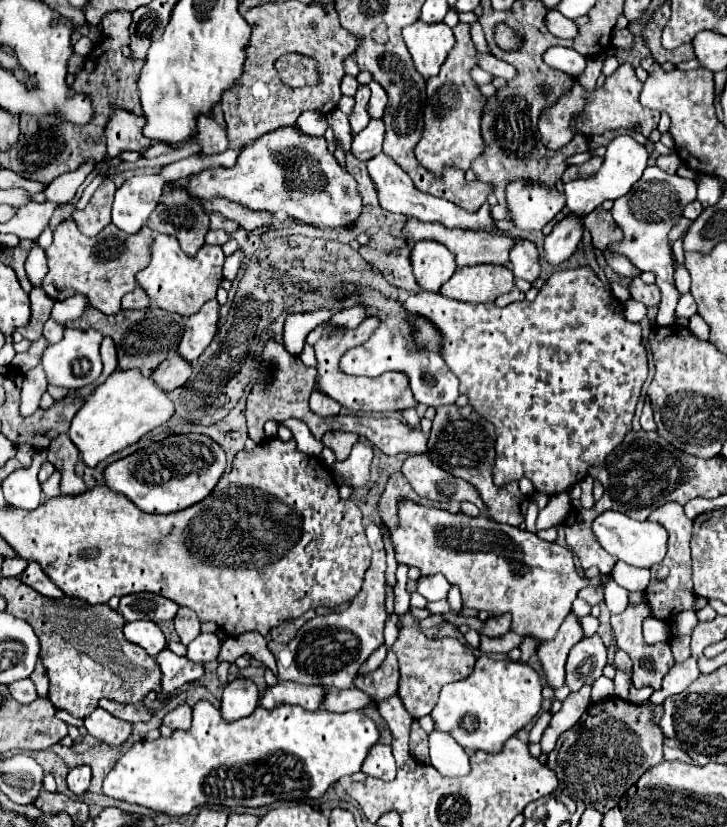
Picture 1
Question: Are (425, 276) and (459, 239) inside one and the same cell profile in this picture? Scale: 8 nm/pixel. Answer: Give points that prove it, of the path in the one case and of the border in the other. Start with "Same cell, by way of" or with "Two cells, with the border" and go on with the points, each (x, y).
Two cells, with the border (415, 243), (422, 240), (433, 240), (444, 244), (446, 248), (449, 248), (455, 254), (457, 267)

